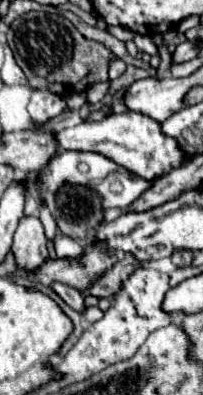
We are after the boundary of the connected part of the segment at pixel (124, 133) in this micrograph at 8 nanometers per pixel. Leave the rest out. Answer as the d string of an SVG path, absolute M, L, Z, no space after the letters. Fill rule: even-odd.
M125 111L119 115L109 115L103 121L91 121L91 123L79 123L75 127L65 127L61 131L55 131L55 143L57 149L75 149L75 151L97 151L105 157L113 159L127 171L137 173L143 179L157 179L165 173L169 173L175 167L183 165L183 153L173 137L167 137L161 133L161 127L157 121L153 121L147 115Z

